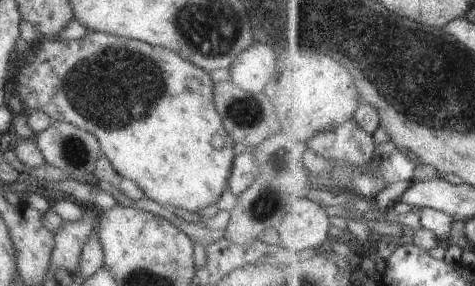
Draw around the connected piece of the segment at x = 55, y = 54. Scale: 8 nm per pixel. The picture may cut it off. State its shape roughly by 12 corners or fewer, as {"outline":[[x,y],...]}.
{"outline":[[100,31],[39,37],[22,104],[199,213],[235,142],[205,70]]}

